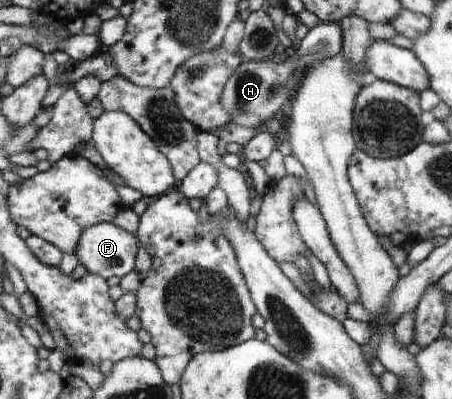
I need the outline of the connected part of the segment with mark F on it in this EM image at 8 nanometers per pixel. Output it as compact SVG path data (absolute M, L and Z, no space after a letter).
M105 222L87 229L83 234L82 244L79 245L76 256L88 272L100 275L106 280L115 275L123 279L129 273L136 271L139 247L141 247L141 242L137 234L130 233L113 222Z

